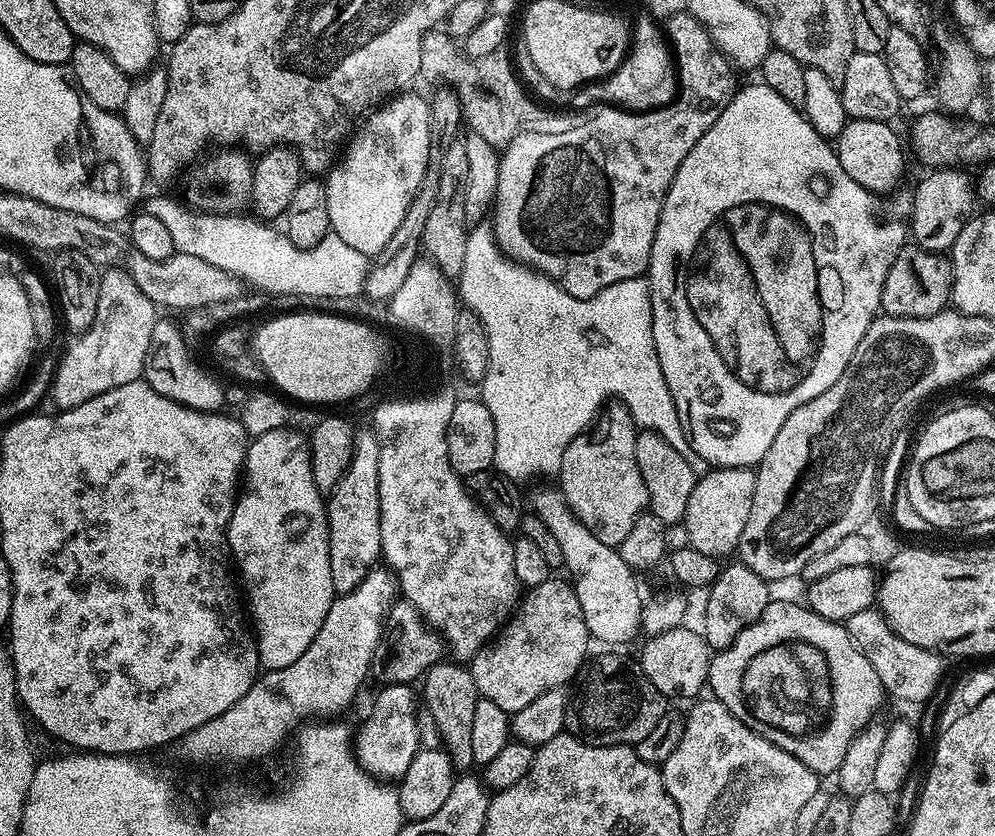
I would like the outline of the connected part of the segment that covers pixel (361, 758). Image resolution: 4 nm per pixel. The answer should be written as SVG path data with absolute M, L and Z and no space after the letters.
M389 684L379 689L376 701L372 704L372 713L364 720L364 725L354 736L354 751L356 761L365 772L385 782L395 781L404 776L414 762L420 748L418 711L418 696L412 693L412 684Z

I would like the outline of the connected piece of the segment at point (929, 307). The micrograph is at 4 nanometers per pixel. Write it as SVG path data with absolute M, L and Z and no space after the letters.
M905 246L901 248L898 258L894 258L894 262L886 274L886 282L882 282L880 312L883 315L897 316L898 318L930 318L949 307L951 286L952 266L943 255L927 252L919 246Z

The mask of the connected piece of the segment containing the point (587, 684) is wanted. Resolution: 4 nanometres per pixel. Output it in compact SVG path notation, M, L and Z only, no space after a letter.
M604 650L601 656L593 655L587 661L584 681L580 684L580 705L576 708L581 726L588 731L583 733L582 739L585 744L634 746L670 711L670 700L656 691L633 661L631 664L626 657L615 656L612 652L615 651Z

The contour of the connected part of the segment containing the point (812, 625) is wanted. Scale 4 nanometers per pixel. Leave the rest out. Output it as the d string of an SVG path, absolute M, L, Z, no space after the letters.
M769 599L766 610L762 610L762 614L758 619L750 626L746 626L741 630L734 638L732 644L726 648L719 649L709 659L707 687L710 689L710 692L712 688L711 695L715 699L722 701L726 706L726 710L730 710L730 714L734 714L734 718L738 718L750 730L754 730L759 736L766 738L774 746L781 748L786 754L794 754L794 758L801 760L809 770L817 774L825 774L824 772L836 774L843 764L843 759L846 756L846 750L850 748L851 740L873 719L875 715L873 713L876 707L879 706L880 699L885 698L886 691L883 685L880 684L874 666L860 653L858 646L848 633L847 627L835 620L822 618L818 614L814 614L811 608L803 603L800 604L795 604L792 600Z

